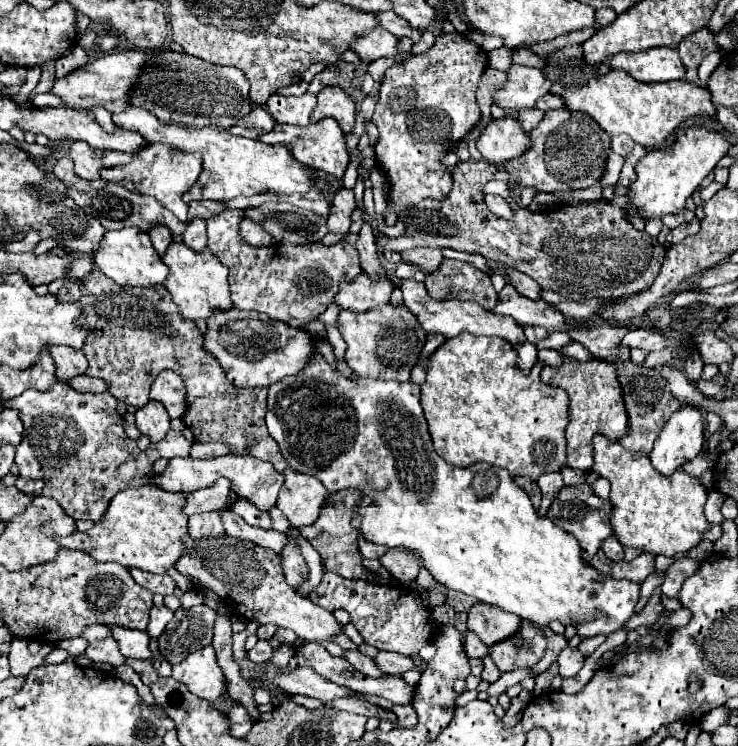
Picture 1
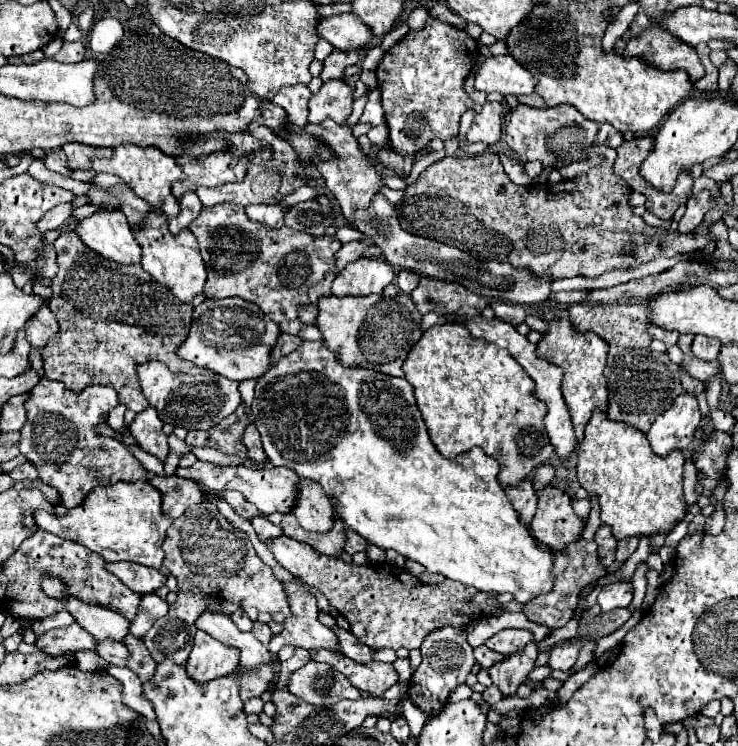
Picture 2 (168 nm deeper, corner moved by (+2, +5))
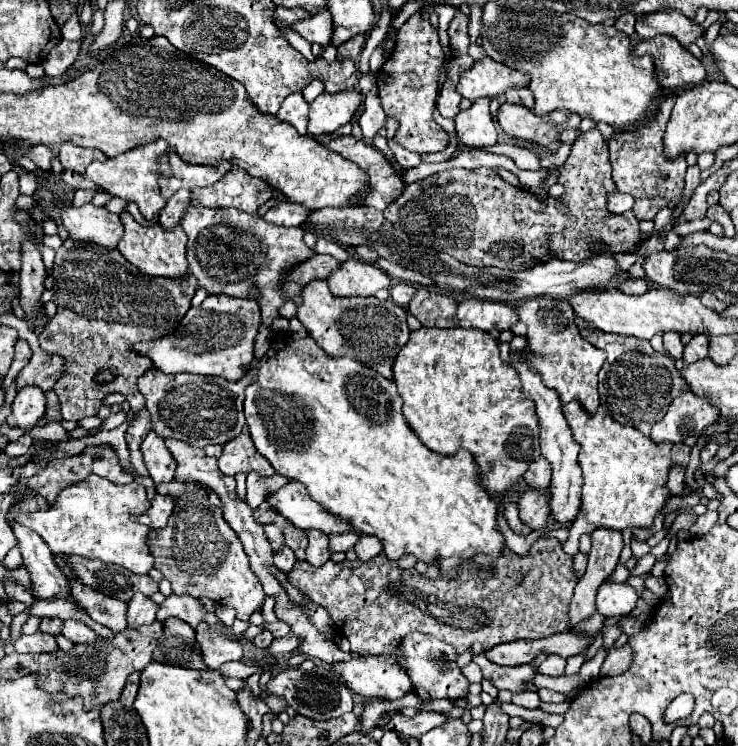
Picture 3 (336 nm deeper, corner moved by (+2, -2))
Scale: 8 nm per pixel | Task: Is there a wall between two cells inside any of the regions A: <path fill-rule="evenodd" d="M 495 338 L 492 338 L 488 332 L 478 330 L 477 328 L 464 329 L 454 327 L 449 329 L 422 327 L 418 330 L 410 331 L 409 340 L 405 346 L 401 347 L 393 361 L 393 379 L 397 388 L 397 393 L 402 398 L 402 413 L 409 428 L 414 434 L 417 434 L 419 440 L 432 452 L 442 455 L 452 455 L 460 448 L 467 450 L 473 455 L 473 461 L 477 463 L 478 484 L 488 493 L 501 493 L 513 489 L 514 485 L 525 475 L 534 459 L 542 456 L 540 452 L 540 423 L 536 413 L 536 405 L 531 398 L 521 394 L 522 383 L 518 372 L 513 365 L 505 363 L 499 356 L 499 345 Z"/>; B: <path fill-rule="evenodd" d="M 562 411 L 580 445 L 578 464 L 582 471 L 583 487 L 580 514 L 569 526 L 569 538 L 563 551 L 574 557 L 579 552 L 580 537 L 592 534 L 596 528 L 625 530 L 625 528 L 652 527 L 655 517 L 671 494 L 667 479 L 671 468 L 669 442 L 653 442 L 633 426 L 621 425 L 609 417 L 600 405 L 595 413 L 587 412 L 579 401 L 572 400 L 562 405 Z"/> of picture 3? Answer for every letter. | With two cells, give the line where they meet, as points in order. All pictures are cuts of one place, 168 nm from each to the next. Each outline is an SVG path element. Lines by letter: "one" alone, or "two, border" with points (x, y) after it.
A: one
B: one

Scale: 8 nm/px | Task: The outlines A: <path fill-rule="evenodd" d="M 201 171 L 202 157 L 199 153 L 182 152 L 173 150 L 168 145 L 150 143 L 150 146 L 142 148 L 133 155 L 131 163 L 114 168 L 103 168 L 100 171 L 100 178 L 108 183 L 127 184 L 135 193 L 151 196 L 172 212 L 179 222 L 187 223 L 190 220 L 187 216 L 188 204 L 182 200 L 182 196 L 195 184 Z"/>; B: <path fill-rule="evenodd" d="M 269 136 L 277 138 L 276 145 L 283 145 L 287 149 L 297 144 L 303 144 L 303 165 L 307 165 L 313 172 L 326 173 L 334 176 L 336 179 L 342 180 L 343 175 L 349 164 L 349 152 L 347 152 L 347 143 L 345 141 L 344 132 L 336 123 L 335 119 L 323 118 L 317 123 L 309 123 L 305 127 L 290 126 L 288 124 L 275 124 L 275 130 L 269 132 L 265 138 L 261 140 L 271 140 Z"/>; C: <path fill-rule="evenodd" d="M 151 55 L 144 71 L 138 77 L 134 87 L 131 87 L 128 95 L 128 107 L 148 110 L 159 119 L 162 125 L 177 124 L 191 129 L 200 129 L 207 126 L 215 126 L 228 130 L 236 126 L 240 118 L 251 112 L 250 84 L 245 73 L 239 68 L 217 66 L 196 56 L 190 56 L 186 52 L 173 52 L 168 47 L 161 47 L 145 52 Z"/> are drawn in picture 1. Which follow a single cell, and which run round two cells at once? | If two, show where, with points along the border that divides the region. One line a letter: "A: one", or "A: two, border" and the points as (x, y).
A: one
B: one
C: one

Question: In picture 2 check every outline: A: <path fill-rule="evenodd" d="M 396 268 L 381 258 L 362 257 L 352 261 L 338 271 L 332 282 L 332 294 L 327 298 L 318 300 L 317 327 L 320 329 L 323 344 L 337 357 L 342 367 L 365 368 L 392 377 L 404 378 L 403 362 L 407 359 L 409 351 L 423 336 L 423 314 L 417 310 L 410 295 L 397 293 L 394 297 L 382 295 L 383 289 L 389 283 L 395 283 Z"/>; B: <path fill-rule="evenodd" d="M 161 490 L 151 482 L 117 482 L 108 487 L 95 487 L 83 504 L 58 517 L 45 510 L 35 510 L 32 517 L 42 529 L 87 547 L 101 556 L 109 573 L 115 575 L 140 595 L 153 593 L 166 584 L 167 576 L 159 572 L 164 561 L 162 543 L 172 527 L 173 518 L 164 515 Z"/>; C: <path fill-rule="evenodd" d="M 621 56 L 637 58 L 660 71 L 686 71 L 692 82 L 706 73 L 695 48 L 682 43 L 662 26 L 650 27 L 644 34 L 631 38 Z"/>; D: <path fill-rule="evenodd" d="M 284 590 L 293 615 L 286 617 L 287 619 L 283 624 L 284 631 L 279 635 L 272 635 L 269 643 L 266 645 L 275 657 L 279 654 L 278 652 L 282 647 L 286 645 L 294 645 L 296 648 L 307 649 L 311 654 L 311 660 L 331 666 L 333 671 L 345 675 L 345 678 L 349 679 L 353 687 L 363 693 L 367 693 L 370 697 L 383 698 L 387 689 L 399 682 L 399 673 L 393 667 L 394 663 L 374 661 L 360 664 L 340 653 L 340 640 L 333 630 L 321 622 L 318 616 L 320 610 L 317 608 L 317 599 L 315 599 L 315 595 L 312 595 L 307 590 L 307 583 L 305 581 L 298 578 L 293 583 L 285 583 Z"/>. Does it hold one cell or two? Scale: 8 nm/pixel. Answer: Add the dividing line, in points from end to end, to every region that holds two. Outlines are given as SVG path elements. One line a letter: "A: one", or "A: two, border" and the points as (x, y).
A: two, border (331, 294), (340, 297), (372, 293), (381, 294)
B: two, border (106, 564), (115, 561), (134, 561), (158, 570)
C: one
D: two, border (309, 650), (322, 647), (339, 652)

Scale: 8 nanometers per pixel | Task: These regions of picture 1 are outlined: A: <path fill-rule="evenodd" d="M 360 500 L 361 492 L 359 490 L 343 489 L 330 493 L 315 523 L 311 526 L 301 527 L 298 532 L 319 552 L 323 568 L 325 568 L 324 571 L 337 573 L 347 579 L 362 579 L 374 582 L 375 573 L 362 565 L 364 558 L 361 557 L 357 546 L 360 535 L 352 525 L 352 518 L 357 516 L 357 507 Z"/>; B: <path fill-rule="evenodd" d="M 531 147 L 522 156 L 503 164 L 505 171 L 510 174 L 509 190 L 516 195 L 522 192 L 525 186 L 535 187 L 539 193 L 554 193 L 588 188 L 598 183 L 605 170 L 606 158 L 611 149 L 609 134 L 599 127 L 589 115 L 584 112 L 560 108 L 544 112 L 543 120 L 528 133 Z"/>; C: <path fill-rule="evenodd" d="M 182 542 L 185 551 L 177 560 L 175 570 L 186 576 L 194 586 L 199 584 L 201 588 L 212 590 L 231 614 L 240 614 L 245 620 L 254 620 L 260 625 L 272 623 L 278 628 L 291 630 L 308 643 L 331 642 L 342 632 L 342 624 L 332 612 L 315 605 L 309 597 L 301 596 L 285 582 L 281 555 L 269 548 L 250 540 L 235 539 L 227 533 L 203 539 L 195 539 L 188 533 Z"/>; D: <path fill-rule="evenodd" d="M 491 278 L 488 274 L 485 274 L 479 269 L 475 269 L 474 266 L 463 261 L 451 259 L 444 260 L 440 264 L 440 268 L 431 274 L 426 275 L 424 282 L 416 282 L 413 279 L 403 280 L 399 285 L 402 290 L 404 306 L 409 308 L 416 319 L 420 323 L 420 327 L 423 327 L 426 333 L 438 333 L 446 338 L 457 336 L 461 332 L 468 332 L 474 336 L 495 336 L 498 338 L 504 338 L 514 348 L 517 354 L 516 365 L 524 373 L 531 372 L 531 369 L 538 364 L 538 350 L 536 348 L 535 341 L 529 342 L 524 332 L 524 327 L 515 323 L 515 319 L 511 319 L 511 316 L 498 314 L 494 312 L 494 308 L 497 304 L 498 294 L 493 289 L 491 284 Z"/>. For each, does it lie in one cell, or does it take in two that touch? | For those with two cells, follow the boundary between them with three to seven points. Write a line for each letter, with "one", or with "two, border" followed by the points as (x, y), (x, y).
A: one
B: one
C: one
D: two, border (423, 283), (426, 291), (434, 298), (472, 300), (485, 309), (493, 311)

